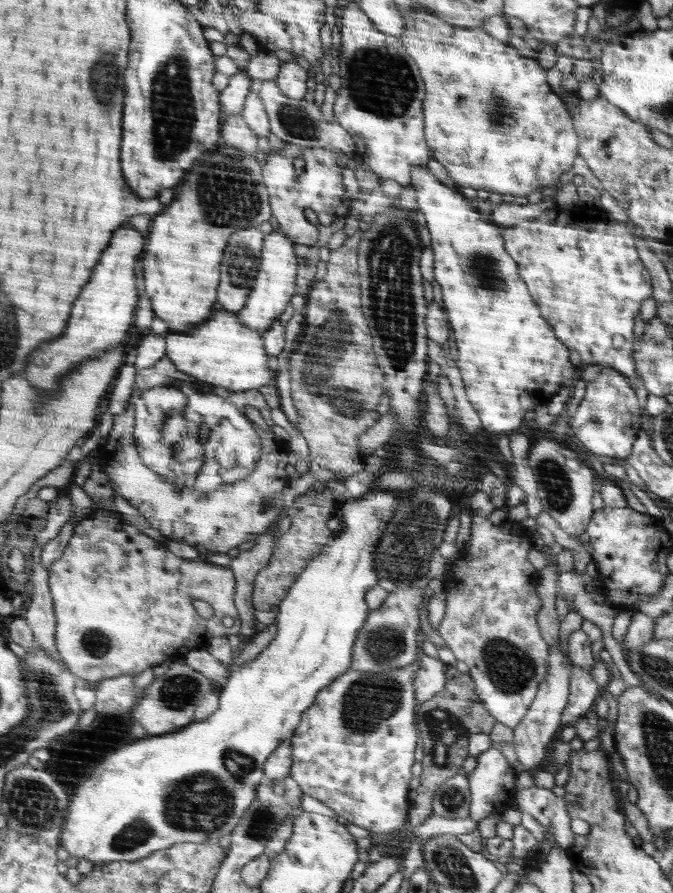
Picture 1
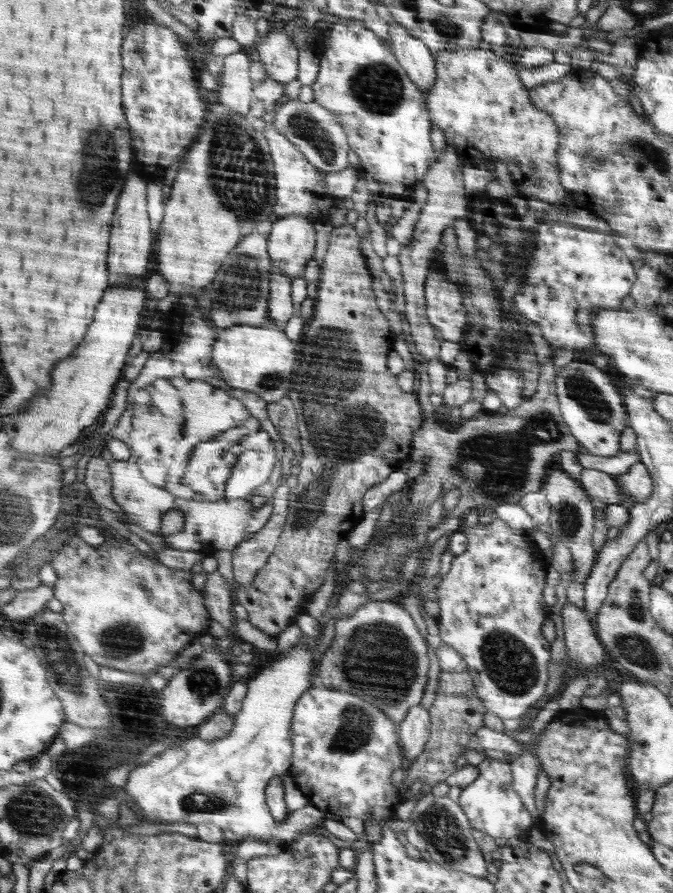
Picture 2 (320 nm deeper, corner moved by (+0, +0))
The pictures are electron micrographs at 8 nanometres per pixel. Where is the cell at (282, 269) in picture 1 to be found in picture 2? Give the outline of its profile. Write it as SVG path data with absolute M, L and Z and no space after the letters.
M300 215L279 217L272 223L270 234L267 236L267 253L272 257L273 270L278 269L291 280L302 278L306 263L314 256L314 238L316 232L309 219Z

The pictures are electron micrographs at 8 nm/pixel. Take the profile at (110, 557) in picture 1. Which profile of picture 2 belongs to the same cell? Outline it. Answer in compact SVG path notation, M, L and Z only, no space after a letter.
M77 535L70 537L50 563L58 575L53 595L62 603L60 614L66 626L85 654L102 666L149 675L170 664L182 648L192 644L198 634L208 628L210 614L204 608L202 594L190 584L191 570L164 566L158 561L150 561L140 552L130 554L118 546L112 546L110 538L100 546L91 546Z

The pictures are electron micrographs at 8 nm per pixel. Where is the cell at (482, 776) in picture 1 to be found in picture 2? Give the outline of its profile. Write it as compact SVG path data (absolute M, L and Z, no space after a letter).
M486 756L477 767L478 778L462 789L458 799L471 826L494 838L519 837L526 828L532 826L532 818L522 804L522 796L514 789L514 774L510 774L510 766L506 761Z

